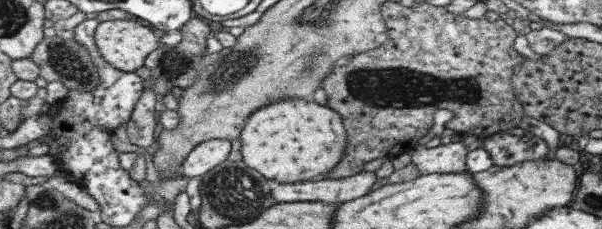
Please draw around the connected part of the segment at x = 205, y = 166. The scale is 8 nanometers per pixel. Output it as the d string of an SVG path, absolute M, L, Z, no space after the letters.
M211 139L197 145L182 166L182 176L190 179L206 176L212 169L224 164L230 151L232 143L229 139Z

